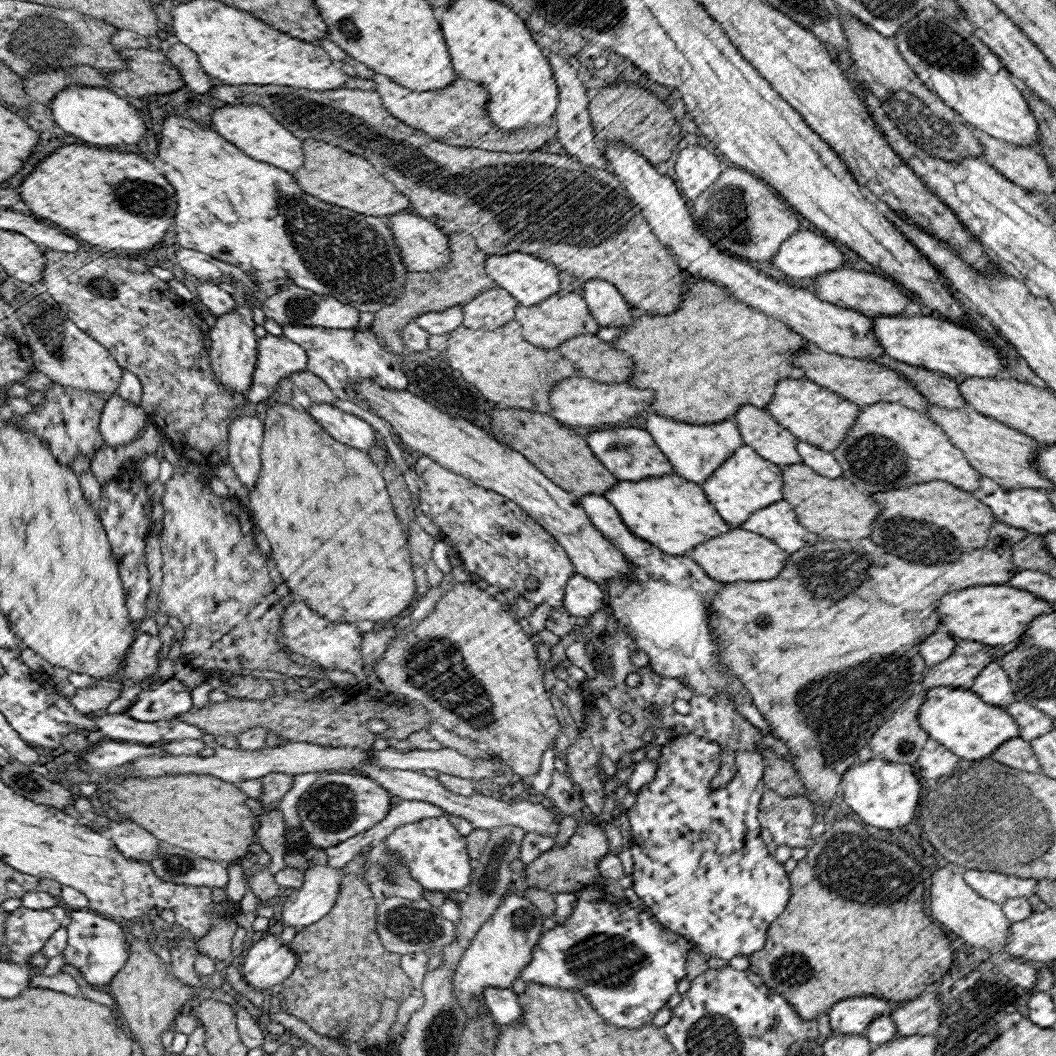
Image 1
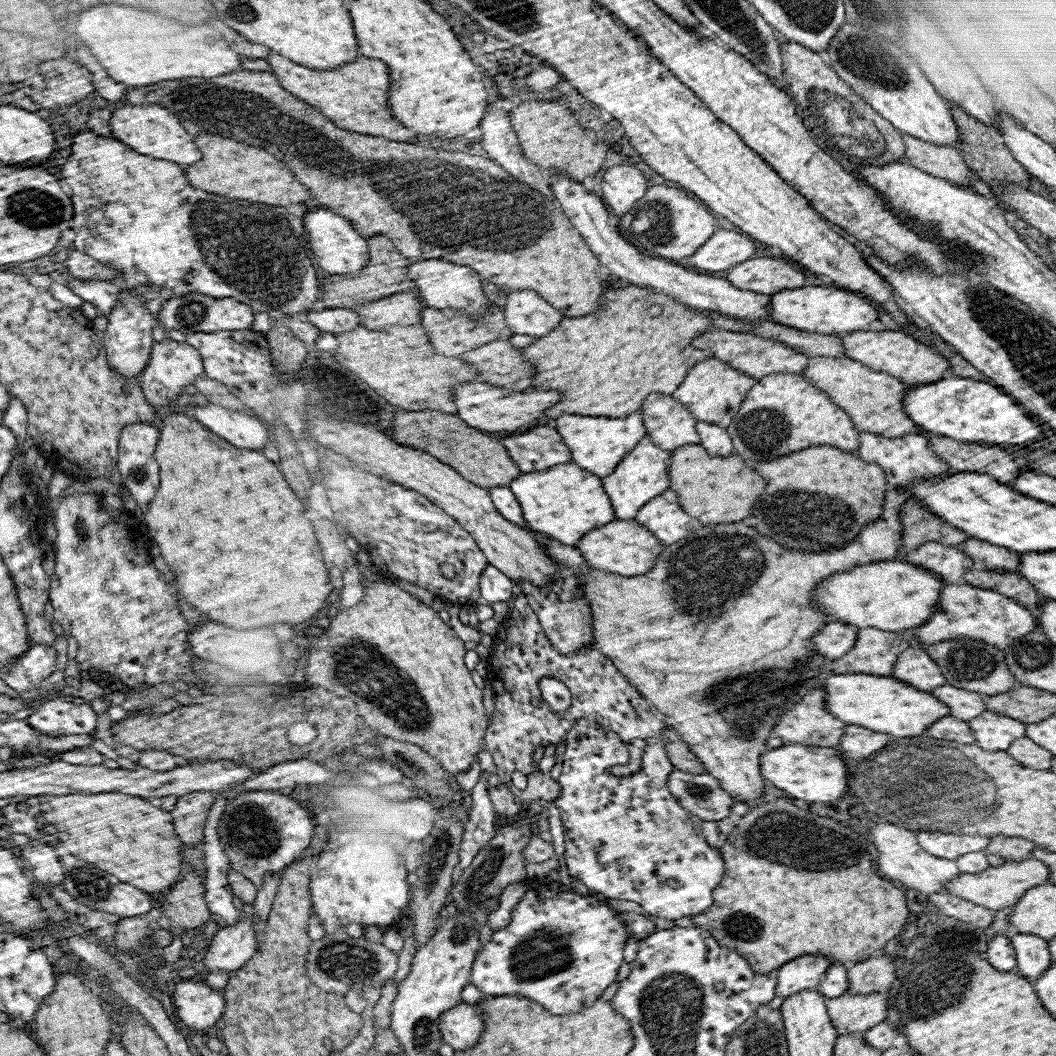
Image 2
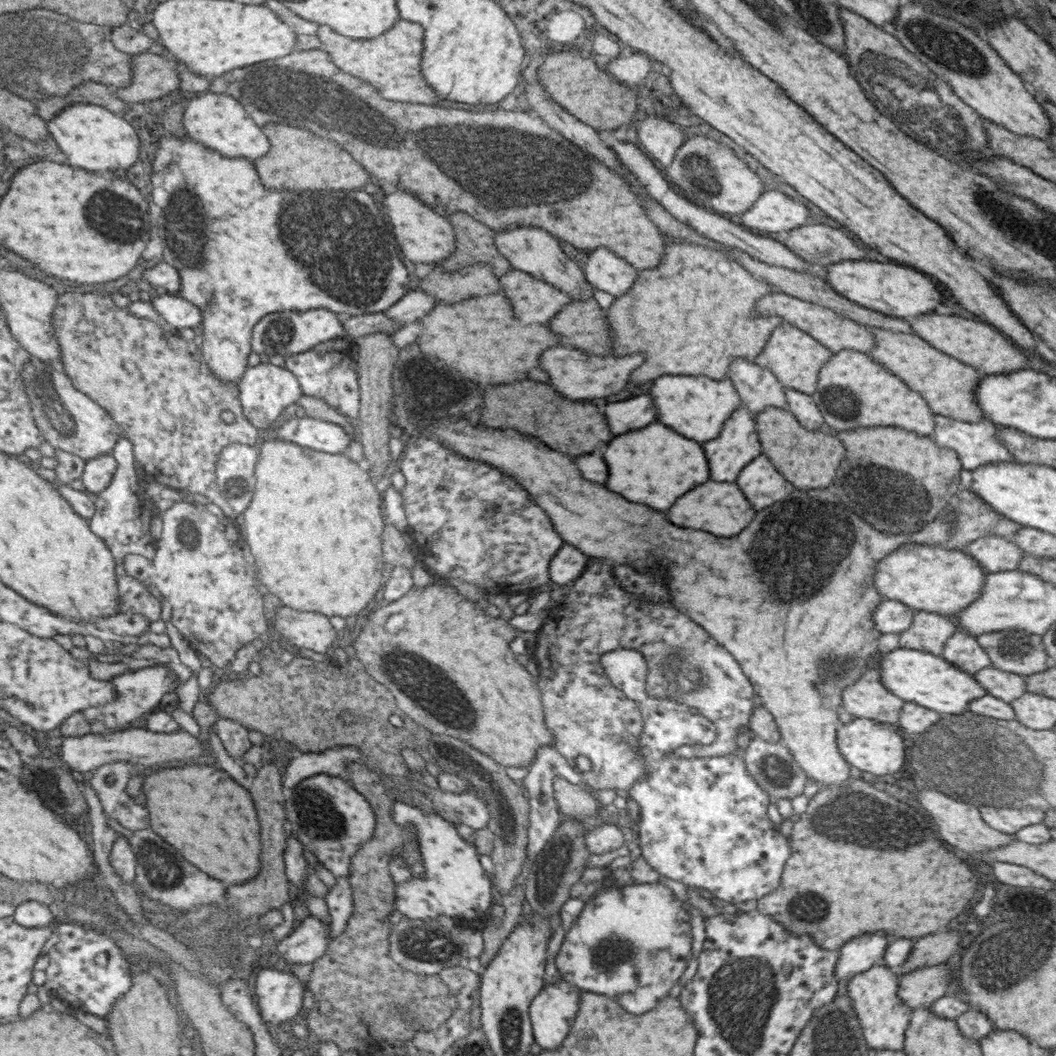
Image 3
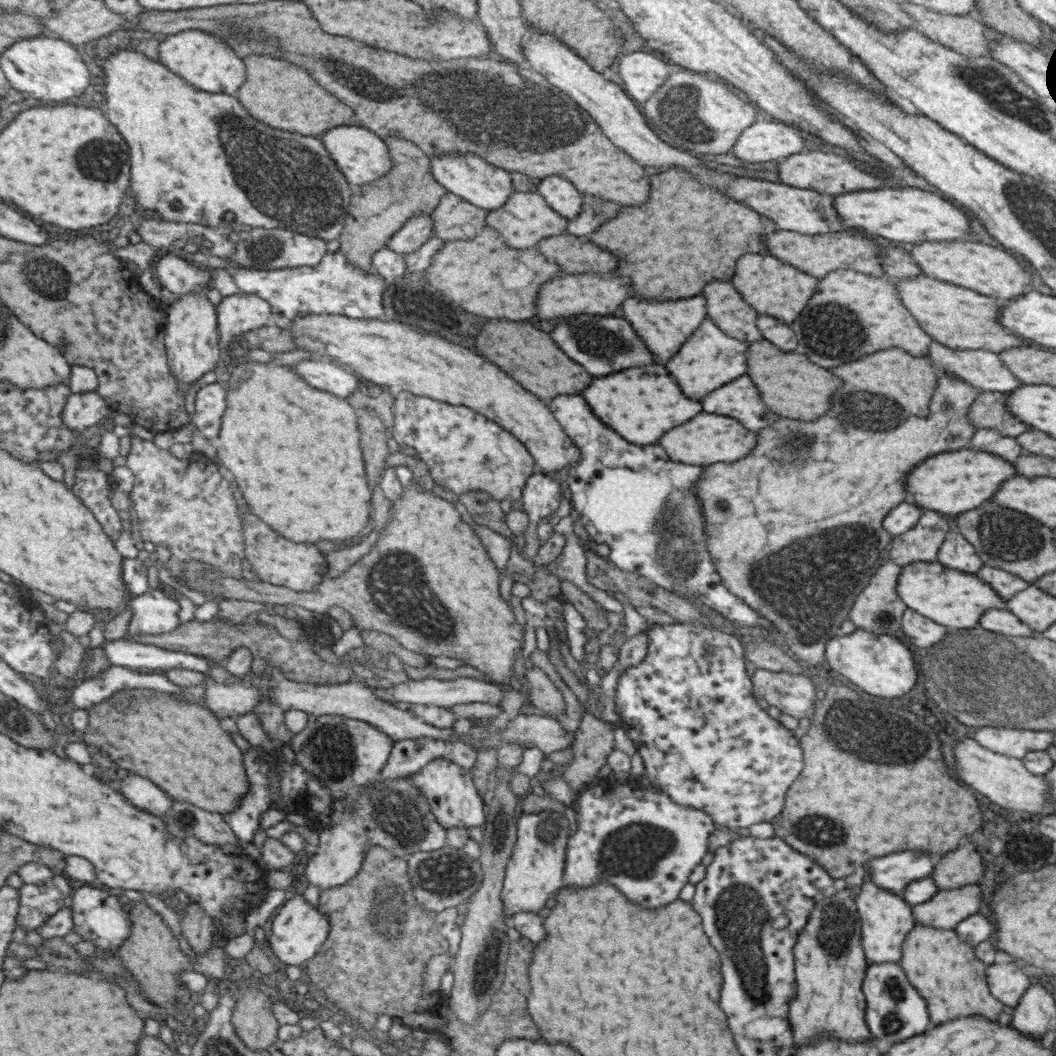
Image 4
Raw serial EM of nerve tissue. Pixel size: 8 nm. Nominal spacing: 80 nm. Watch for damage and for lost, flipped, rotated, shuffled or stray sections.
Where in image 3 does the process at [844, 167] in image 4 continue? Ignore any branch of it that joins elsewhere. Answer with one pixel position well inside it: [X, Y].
[816, 245]

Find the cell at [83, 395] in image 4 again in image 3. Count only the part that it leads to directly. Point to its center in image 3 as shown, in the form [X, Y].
[100, 473]

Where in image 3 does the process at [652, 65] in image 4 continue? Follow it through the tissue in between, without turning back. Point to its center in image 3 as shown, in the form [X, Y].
[658, 137]

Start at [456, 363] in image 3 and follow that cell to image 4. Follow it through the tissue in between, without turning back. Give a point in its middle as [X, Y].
[484, 276]

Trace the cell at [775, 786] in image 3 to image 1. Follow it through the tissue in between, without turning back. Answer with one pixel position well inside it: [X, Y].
[790, 822]

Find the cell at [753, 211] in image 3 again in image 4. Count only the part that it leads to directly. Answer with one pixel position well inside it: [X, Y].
[762, 142]

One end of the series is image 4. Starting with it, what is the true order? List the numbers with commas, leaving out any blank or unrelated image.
4, 1, 2, 3

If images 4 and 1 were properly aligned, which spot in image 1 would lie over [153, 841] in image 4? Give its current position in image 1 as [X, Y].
[151, 880]

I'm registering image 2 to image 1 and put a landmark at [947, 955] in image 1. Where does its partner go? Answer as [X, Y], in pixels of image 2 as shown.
[908, 908]

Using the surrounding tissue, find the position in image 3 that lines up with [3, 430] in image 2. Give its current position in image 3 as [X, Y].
[110, 454]

